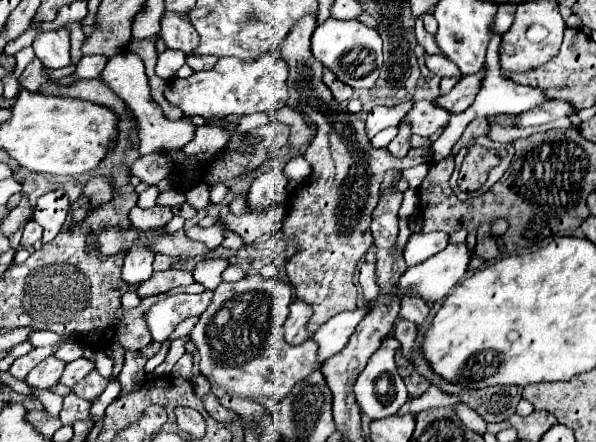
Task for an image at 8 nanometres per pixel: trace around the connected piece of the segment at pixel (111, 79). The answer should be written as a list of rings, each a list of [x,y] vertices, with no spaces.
[[[122,52],[108,60],[108,66],[102,72],[104,84],[108,84],[132,110],[134,120],[138,124],[138,138],[140,138],[140,154],[150,154],[154,150],[182,150],[184,144],[188,144],[194,136],[196,126],[188,120],[166,120],[162,108],[152,100],[148,78],[144,74],[144,64],[140,56],[134,52]]]

